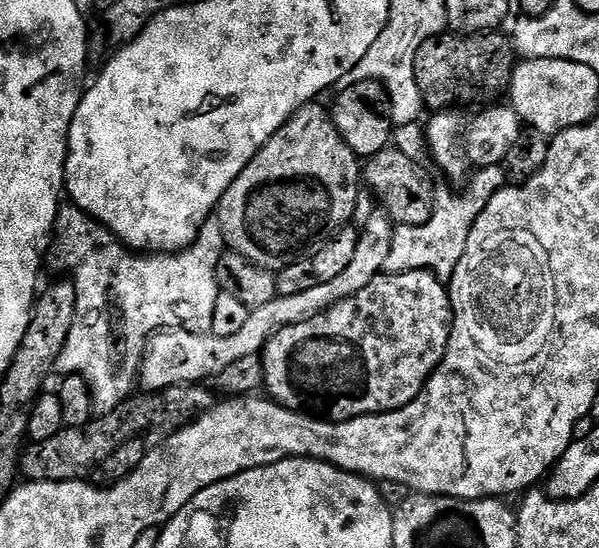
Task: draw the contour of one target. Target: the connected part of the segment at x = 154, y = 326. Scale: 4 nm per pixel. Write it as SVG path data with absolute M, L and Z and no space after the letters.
M64 206L57 212L51 244L57 262L69 272L65 273L76 287L76 313L64 343L63 355L72 359L71 371L87 380L88 391L97 405L116 404L120 396L127 397L133 391L132 379L137 379L141 352L144 351L148 337L160 329L167 329L173 323L172 316L180 316L191 310L192 299L196 296L196 276L215 277L220 267L220 257L226 252L221 224L214 216L208 217L201 224L196 238L187 247L161 251L159 254L145 254L123 244L109 228L103 228L93 216L86 215L75 206Z

